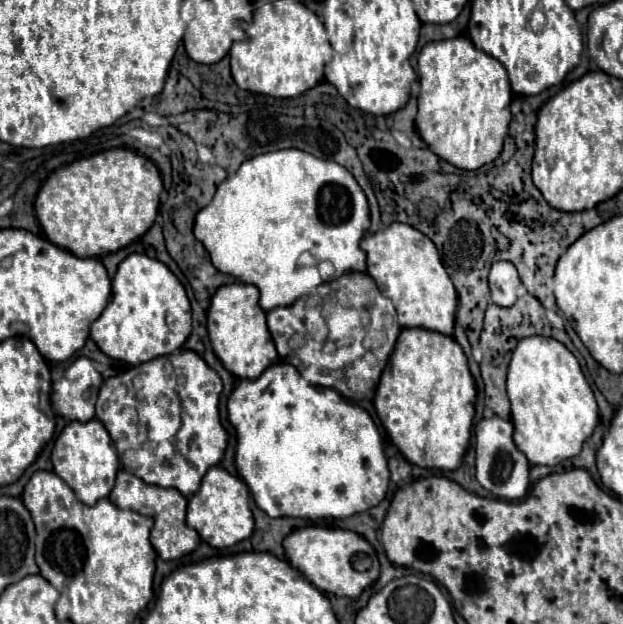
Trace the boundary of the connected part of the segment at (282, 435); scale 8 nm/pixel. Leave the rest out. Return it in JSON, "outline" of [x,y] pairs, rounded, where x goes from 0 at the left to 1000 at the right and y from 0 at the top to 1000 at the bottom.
{"outline":[[[438,583],[413,609],[387,609],[364,644],[368,676],[380,696],[377,750],[400,779],[409,808],[435,830],[560,830],[618,801],[624,782],[621,734],[596,667],[557,644],[535,622],[499,619],[474,587]]]}

